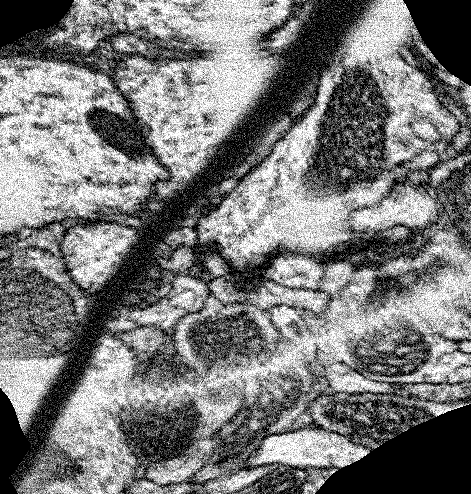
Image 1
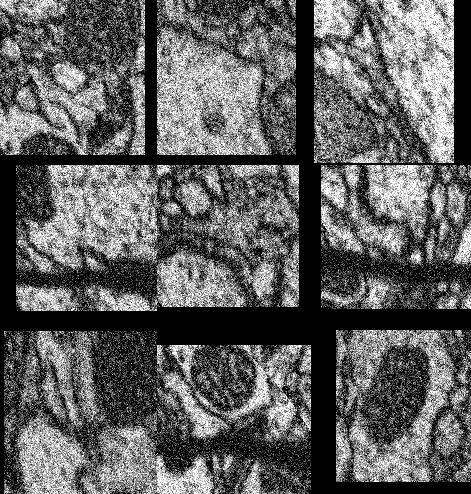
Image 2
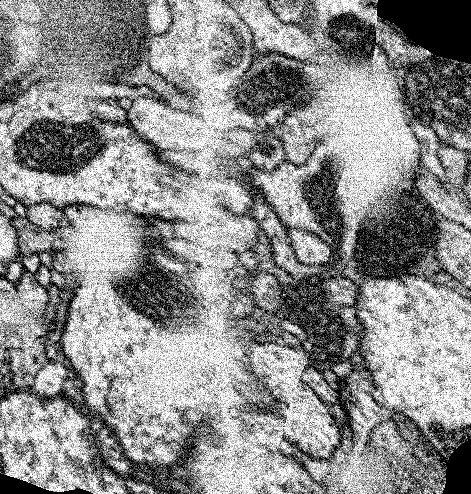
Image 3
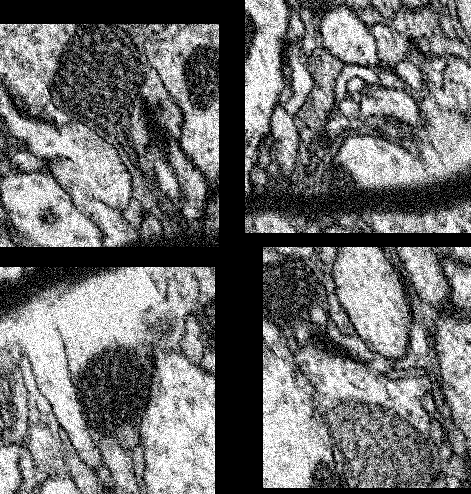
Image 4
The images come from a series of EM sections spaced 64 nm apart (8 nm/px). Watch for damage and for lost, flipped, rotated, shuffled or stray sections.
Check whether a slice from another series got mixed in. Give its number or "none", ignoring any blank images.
none

